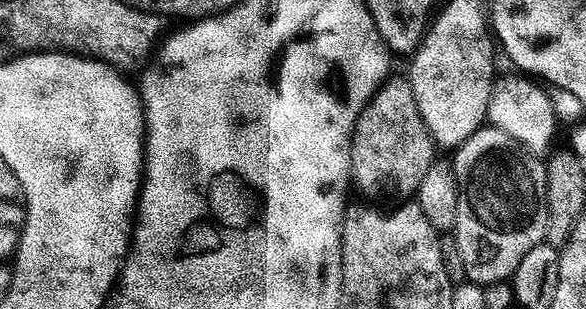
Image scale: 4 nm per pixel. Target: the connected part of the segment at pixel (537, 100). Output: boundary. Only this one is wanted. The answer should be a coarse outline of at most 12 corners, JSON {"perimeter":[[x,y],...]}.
{"perimeter":[[499,75],[486,119],[531,154],[556,125],[551,93],[529,75]]}

